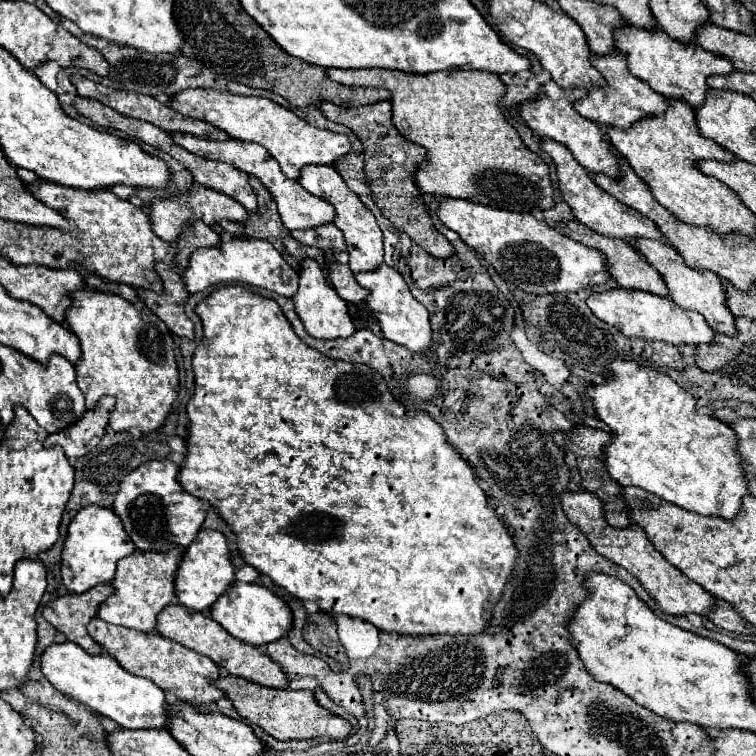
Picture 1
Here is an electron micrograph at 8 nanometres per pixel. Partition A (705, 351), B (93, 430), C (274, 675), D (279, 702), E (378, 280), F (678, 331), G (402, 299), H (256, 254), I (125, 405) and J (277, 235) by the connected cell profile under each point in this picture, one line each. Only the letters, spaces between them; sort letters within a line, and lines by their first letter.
A
B
C
D
E G
F
H
I
J

